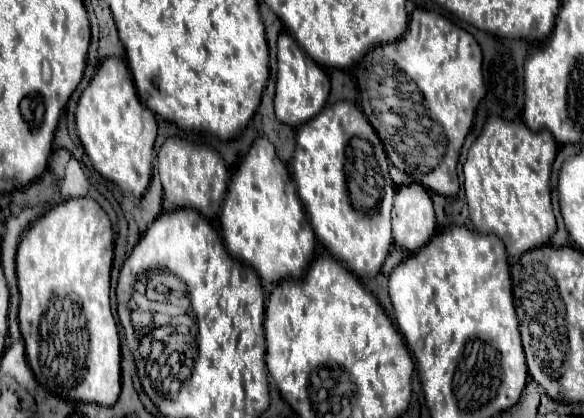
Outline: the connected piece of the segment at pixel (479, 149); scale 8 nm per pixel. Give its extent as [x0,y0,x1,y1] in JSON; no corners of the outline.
[464,117,558,257]

